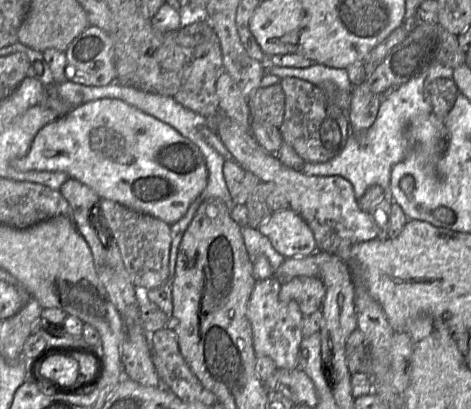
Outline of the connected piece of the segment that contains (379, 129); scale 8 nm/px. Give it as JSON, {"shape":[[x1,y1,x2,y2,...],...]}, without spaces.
{"shape":[[441,64,432,65,407,83,400,85,394,94,382,99,374,123,364,134,354,134,350,127,347,143,338,156,324,163,306,162,302,171,311,176,341,176,345,178,353,186,357,200,373,185,382,187,384,196,391,197,392,168,411,151,405,137,407,125,416,115,432,112,429,94,431,82,440,78,452,79,453,71,454,69,451,67]]}

